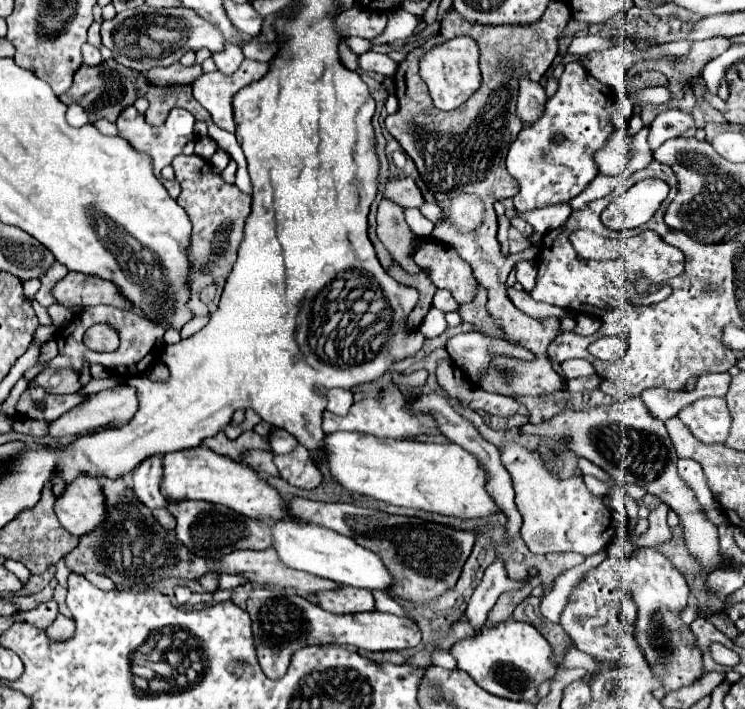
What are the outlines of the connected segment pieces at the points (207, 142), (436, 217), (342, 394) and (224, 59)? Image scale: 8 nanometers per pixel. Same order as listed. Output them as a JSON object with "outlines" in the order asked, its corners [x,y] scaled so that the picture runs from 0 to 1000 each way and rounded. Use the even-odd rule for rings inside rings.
{"outlines":[[[[281,192],[274,196],[266,196],[266,199],[262,202],[260,217],[272,221],[272,224],[281,226],[283,223],[283,220],[274,220],[277,214],[286,214],[289,217],[290,213],[291,202]],[[282,206],[287,206],[289,212],[287,209],[282,209]]],[[[570,286],[570,289],[565,292],[565,300],[568,300],[576,312],[581,312],[581,315],[592,315],[592,312],[597,312],[595,295],[592,295],[589,289],[581,289],[581,286]]],[[[428,549],[436,560],[439,560],[439,580],[450,583],[450,585],[466,585],[471,571],[474,571],[474,557],[471,551],[463,551],[463,549]]],[[[302,61],[302,69],[297,75],[291,75],[291,78],[286,75],[286,86],[289,86],[291,97],[299,106],[313,106],[321,97],[321,92],[323,92],[326,83],[329,80],[323,75],[323,66],[318,66],[313,61]]]]}

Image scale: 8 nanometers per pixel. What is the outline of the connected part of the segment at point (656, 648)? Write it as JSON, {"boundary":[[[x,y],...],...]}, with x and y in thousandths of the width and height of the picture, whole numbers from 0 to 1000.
{"boundary":[[[860,772],[850,777],[839,803],[839,817],[847,831],[847,845],[858,856],[852,901],[860,910],[877,949],[890,963],[895,977],[917,966],[928,966],[941,955],[941,918],[936,915],[922,882],[911,873],[911,862],[922,853],[925,842],[925,828],[917,808],[882,774]]]}

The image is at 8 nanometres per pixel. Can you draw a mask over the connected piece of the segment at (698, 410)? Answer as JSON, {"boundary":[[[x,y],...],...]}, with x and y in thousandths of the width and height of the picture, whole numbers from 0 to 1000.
{"boundary":[[[949,560],[938,563],[911,580],[914,594],[925,608],[944,625],[973,625],[979,614],[979,580],[973,577],[973,563]]]}

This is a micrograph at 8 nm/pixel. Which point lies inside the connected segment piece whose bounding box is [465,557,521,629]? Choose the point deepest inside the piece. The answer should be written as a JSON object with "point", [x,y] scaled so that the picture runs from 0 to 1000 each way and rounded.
{"point":[664,819]}

